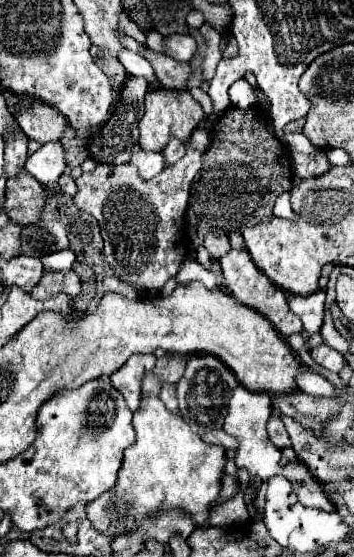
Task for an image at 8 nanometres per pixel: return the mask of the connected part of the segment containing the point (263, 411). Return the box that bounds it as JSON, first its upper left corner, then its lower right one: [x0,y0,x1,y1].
[224,386,294,482]

